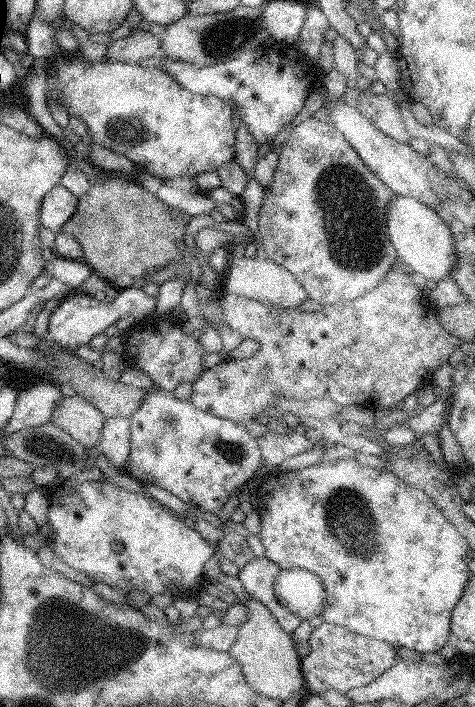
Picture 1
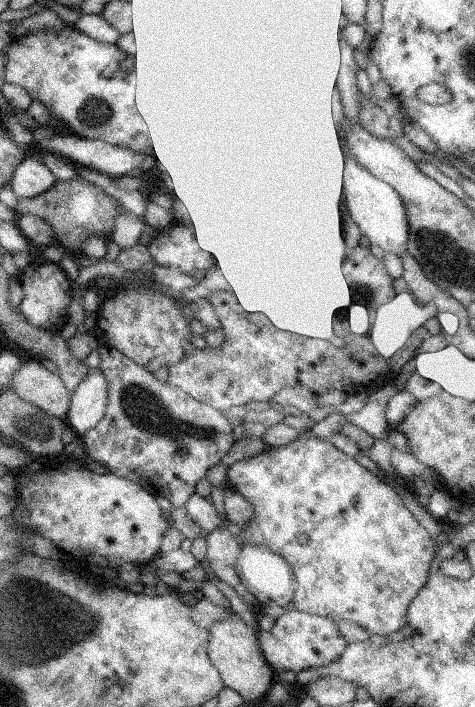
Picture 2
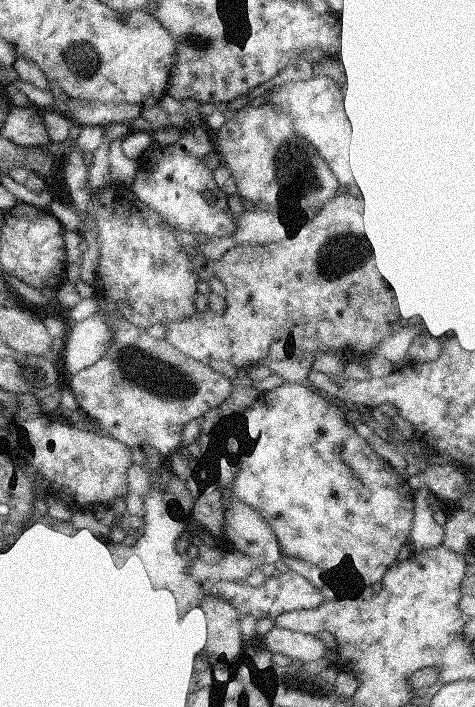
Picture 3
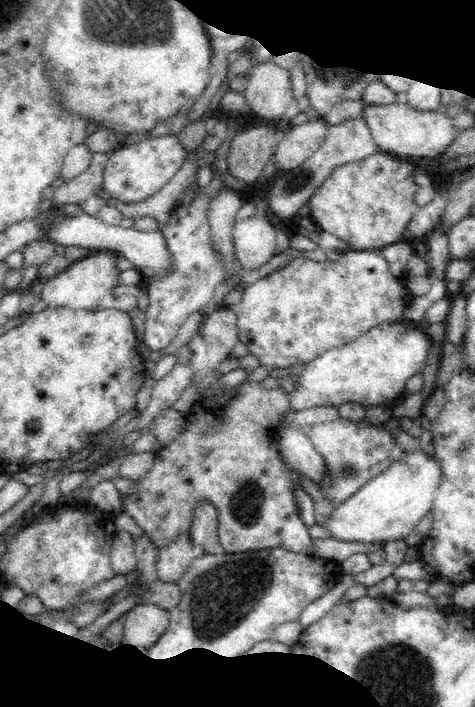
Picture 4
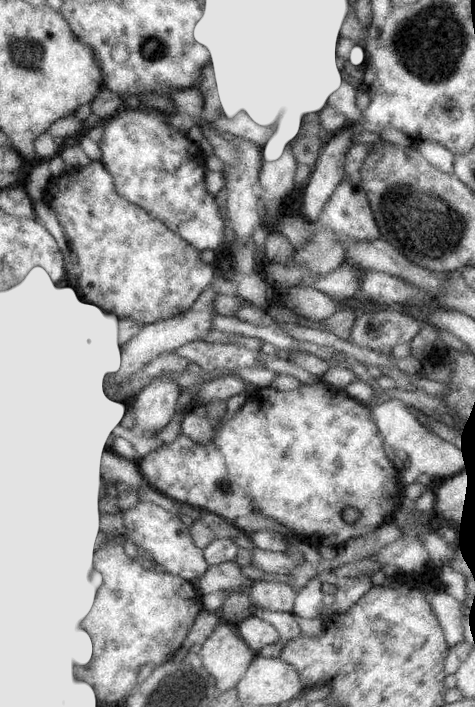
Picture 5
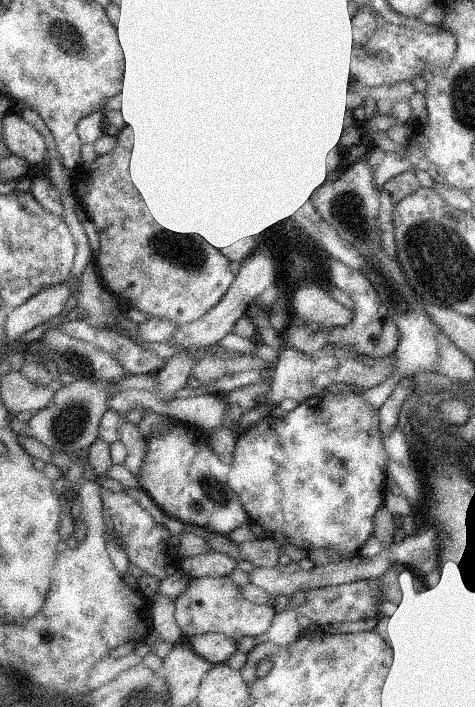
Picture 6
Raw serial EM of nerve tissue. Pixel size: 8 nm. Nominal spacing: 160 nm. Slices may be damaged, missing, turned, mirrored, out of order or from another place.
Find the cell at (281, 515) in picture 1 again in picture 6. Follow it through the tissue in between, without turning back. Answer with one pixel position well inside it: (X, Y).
(315, 480)

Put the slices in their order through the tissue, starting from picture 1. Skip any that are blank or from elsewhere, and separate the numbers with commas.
1, 2, 3, 4, 5, 6

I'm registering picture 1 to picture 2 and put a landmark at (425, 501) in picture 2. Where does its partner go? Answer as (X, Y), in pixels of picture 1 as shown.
(464, 512)

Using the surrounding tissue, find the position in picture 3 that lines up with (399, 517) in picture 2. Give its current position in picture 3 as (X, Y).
(378, 477)

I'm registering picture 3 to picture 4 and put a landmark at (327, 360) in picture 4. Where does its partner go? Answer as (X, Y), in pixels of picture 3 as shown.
(197, 223)

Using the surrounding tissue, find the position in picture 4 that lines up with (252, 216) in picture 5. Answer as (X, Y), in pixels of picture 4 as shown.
(301, 444)

